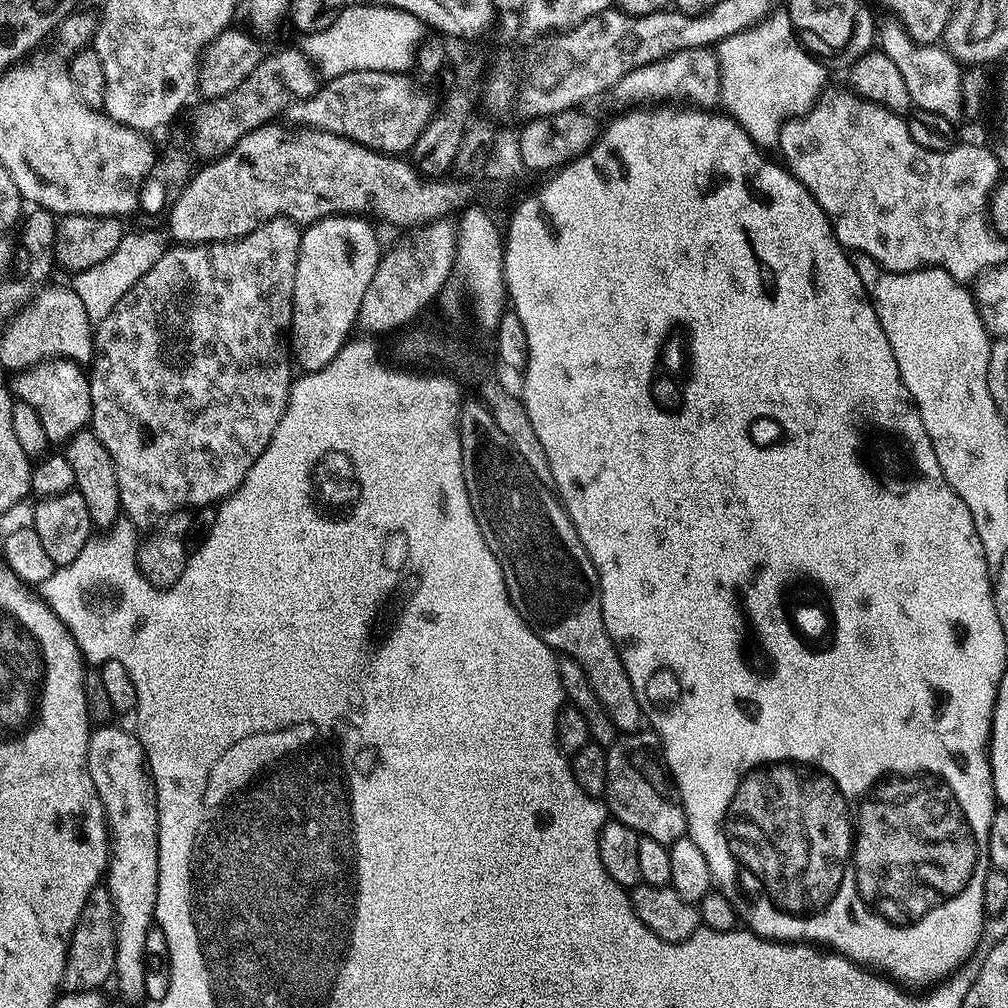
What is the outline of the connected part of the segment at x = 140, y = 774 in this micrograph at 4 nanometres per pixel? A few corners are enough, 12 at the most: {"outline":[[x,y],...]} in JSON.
{"outline":[[91,729],[110,833],[114,984],[145,999],[158,894],[156,785],[140,739]]}

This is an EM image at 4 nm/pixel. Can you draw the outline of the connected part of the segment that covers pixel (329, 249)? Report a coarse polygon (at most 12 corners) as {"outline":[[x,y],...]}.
{"outline":[[371,219],[300,237],[290,352],[322,370],[357,327],[380,265]]}

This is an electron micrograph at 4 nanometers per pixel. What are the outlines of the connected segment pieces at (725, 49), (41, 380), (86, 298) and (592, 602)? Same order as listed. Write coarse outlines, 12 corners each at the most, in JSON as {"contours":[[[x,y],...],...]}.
{"contours":[[[787,11],[715,49],[722,108],[762,150],[829,83]],[[73,360],[15,373],[49,445],[91,425],[89,373]],[[125,231],[110,258],[71,277],[104,320],[162,258],[165,237]],[[461,403],[466,490],[510,602],[617,733],[642,713],[563,504]]]}

